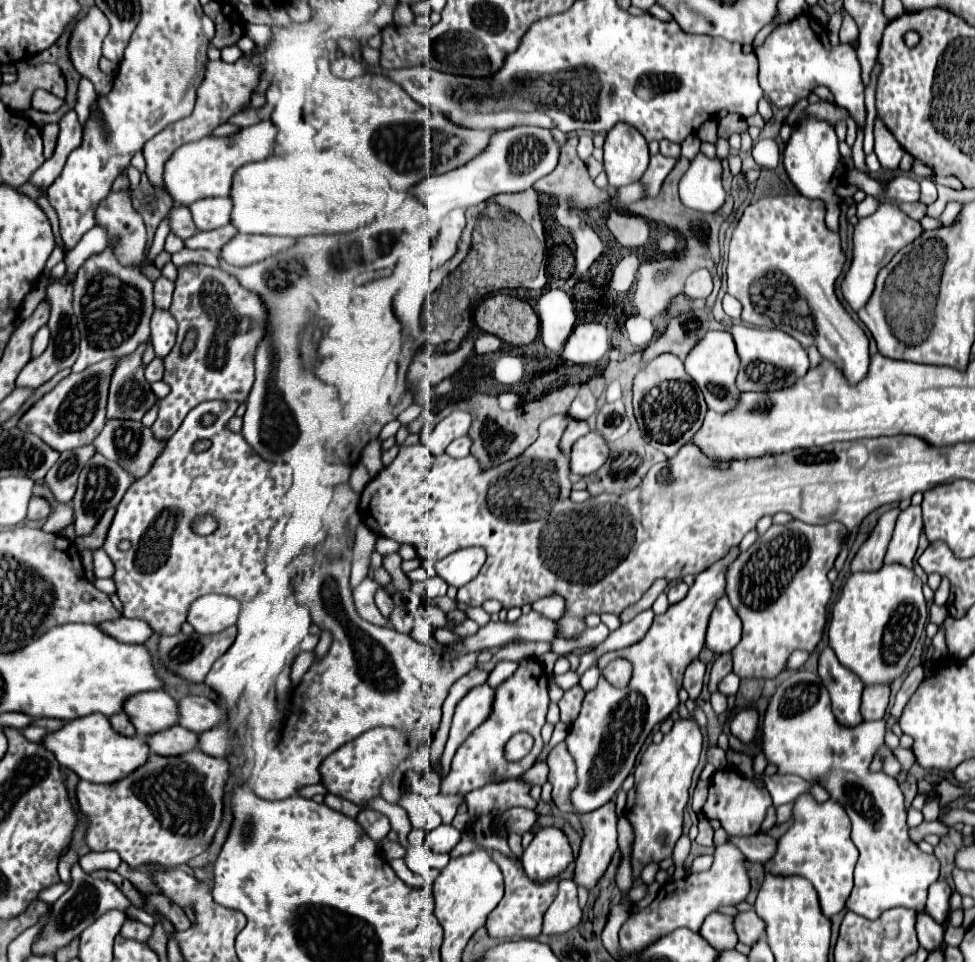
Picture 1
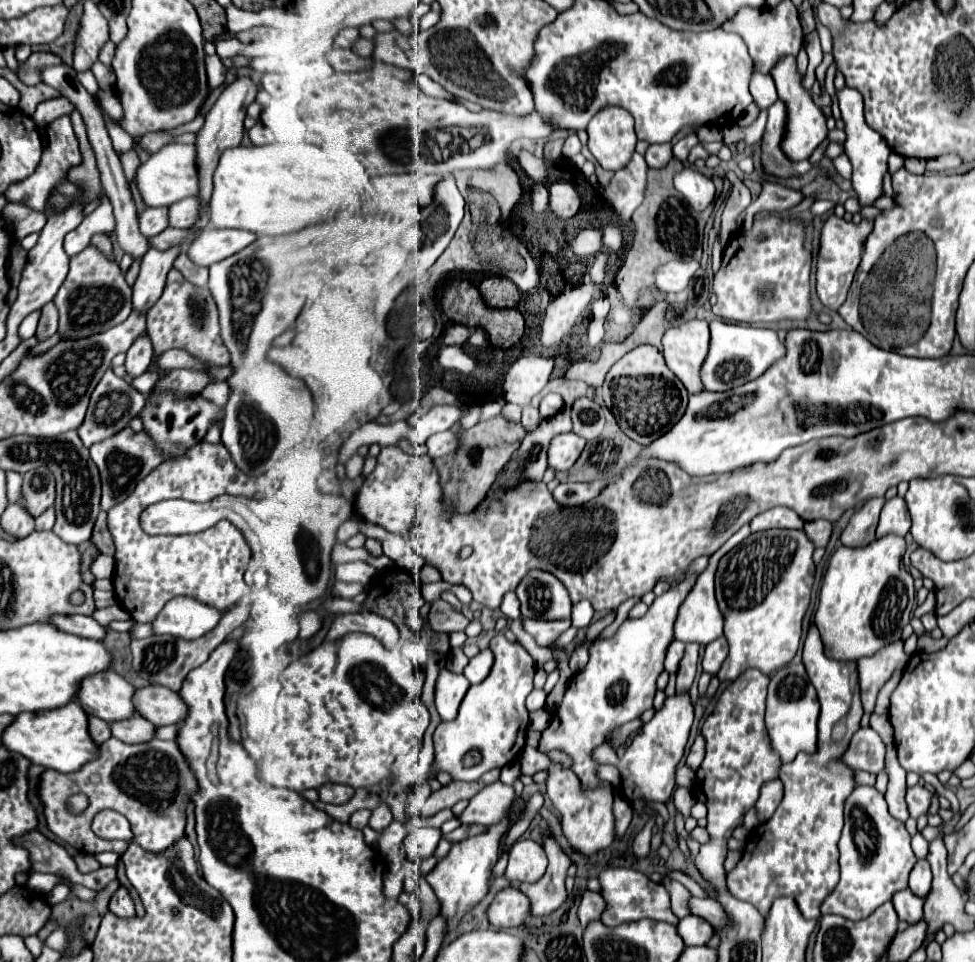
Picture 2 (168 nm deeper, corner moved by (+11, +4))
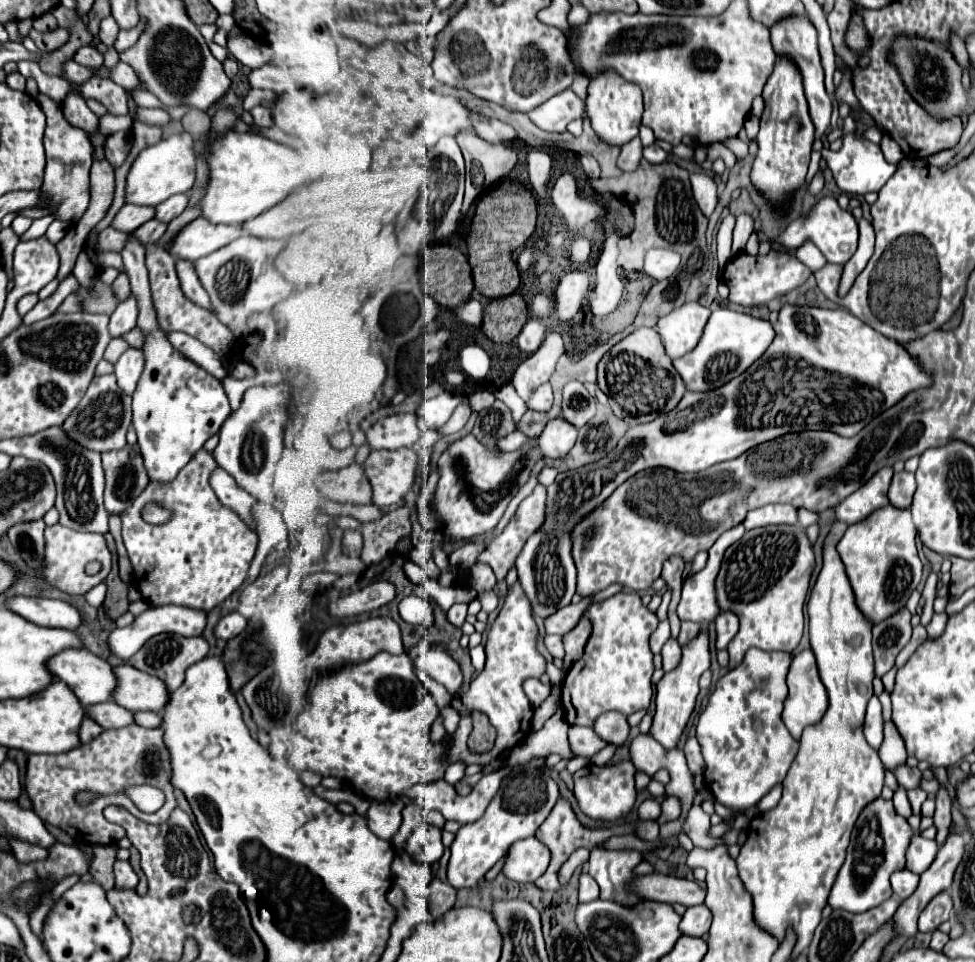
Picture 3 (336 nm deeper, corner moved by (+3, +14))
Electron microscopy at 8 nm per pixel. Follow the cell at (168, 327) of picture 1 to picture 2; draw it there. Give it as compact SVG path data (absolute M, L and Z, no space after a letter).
M145 331L143 335L139 335L135 339L131 349L127 351L127 361L125 361L127 373L133 375L133 377L139 377L141 373L147 371L147 367L151 363L151 357L153 357L153 343L151 343L147 331Z

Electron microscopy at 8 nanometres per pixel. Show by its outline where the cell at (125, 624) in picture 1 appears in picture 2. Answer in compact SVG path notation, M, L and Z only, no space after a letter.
M59 615L57 619L51 619L49 623L57 623L61 631L69 631L73 635L81 635L81 637L89 637L97 641L105 639L107 635L107 629L87 615Z

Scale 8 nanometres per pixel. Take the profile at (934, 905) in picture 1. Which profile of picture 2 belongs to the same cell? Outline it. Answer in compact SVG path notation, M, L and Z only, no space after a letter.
M919 859L917 861L917 867L913 867L911 875L909 875L909 889L925 899L925 895L929 893L929 887L931 887L931 871L929 871L929 863L927 859Z

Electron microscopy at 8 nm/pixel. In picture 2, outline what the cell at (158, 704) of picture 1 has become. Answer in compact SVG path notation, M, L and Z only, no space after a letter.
M105 671L105 675L97 675L97 677L85 679L85 683L81 683L81 699L77 703L89 715L97 715L99 719L105 719L105 721L113 723L113 721L129 719L137 713L135 703L133 703L133 695L135 695L135 687L129 681L125 681L115 671Z

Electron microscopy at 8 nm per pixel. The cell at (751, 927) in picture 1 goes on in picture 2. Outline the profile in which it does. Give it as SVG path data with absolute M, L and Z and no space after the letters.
M693 897L691 903L689 903L689 907L691 907L691 913L693 913L693 915L703 917L703 919L709 921L715 929L721 929L721 927L725 927L725 925L729 923L729 919L725 917L725 915L727 915L725 909L723 909L721 903L717 903L717 899L713 899L713 897L709 897L709 899L697 899L697 897Z

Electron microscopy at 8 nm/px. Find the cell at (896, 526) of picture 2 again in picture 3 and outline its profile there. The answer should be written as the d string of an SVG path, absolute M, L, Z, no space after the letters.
M905 469L901 473L895 473L889 487L889 501L895 507L907 509L911 505L913 493L915 493L915 475Z

